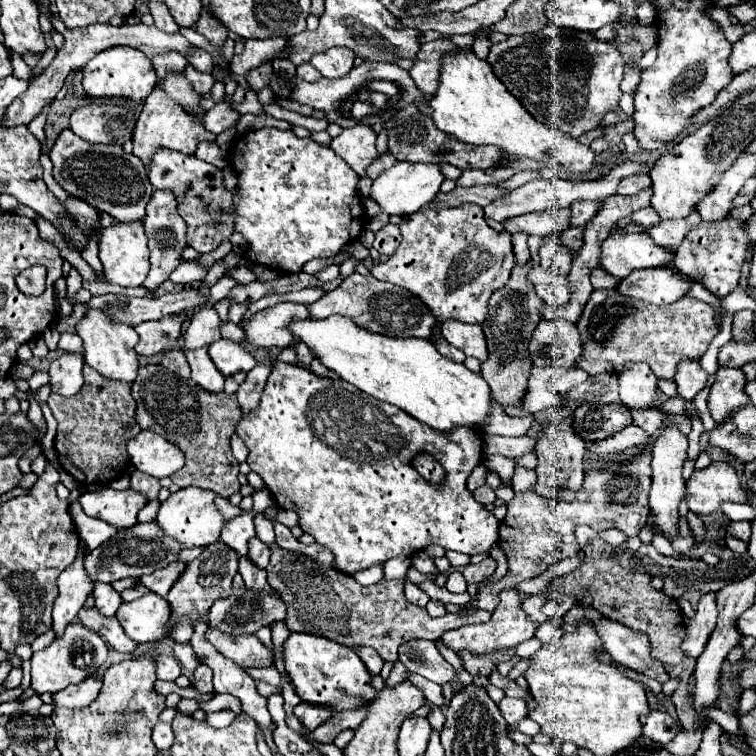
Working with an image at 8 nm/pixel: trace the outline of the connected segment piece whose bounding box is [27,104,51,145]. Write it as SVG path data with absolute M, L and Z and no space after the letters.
M51 104L46 105L43 111L35 119L33 119L29 125L27 125L29 131L31 131L31 133L37 137L41 145L45 143L44 126L49 113L49 107L51 107Z

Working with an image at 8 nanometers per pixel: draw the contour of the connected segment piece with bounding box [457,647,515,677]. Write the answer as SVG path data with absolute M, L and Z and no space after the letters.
M507 647L505 651L489 651L489 655L469 655L469 651L459 651L457 653L463 661L463 669L475 677L475 675L483 675L489 677L499 663L509 661L515 655L513 647Z

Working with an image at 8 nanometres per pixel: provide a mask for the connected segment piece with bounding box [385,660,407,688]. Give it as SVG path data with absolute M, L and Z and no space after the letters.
M397 660L393 665L393 669L390 672L388 679L385 681L385 686L389 688L395 687L395 685L405 679L406 672L406 667L402 664L402 662Z

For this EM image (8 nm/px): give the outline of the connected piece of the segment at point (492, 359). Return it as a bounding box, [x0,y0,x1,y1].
[481,259,543,407]

